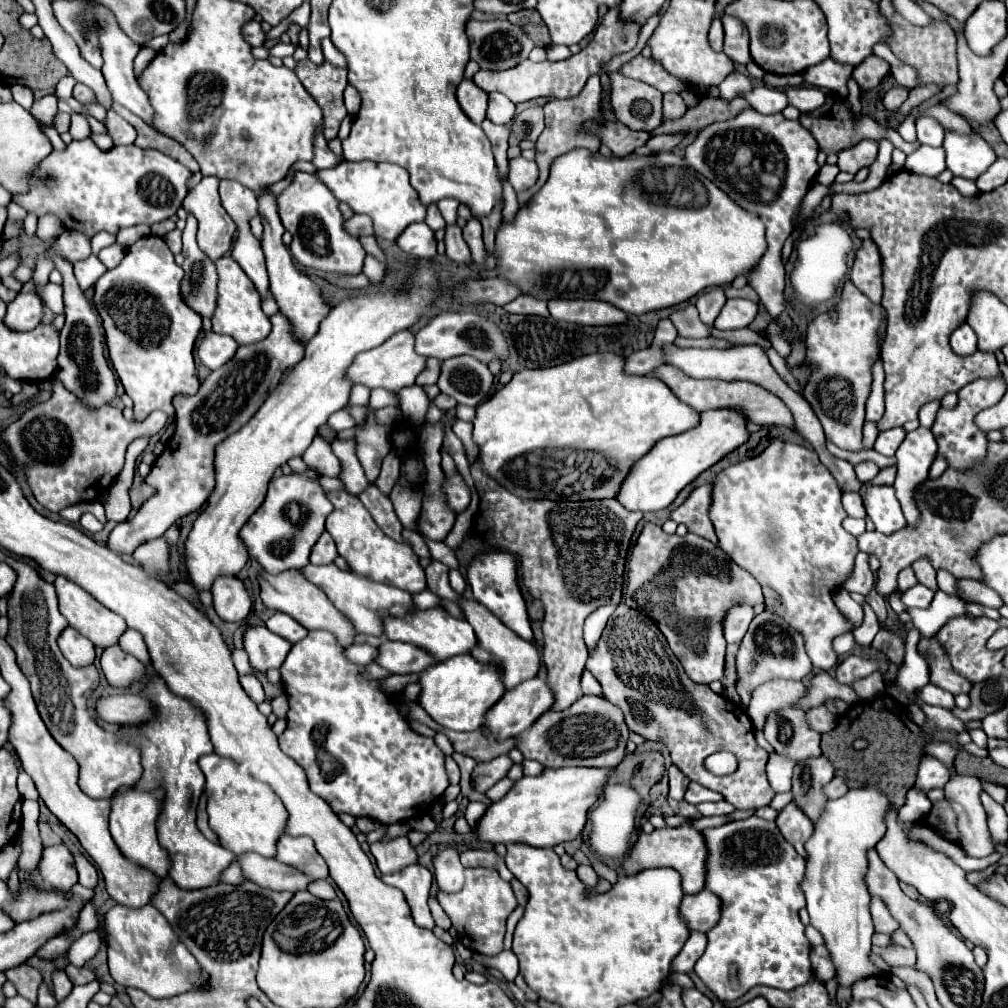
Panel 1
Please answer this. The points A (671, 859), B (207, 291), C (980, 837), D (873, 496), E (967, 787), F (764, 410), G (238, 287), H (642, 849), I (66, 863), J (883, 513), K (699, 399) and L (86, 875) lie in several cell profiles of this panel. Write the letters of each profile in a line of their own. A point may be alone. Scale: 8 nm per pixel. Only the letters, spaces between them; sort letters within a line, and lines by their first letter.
A H
B
C E
D J
F K
G
I
L

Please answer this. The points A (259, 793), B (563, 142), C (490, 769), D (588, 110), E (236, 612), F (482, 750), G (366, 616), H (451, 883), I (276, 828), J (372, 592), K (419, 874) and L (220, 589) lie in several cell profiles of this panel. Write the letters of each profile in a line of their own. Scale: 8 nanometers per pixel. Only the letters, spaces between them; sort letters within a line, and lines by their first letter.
A I
B D
C
E L
F
G J
H
K

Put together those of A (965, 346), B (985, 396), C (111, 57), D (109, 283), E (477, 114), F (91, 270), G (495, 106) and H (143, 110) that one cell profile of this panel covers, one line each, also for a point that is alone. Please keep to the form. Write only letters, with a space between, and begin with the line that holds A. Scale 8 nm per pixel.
A
B
C H
D
E
F
G

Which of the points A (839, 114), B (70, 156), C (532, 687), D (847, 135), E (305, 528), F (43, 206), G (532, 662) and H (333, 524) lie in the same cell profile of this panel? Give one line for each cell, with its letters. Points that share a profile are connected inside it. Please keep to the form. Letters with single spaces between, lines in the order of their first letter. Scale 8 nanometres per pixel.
A D
B F
C
E
G
H

